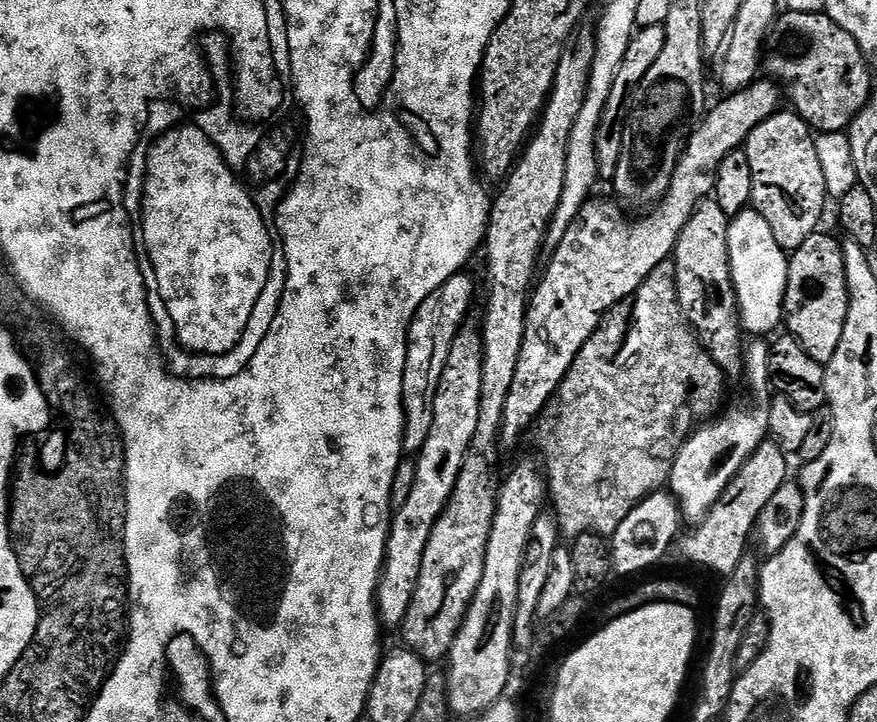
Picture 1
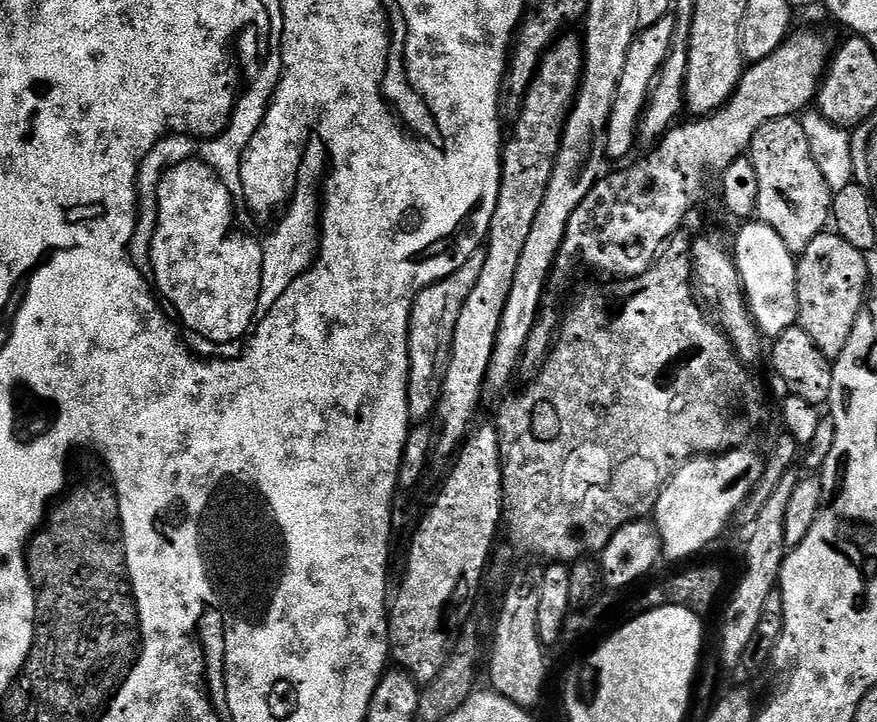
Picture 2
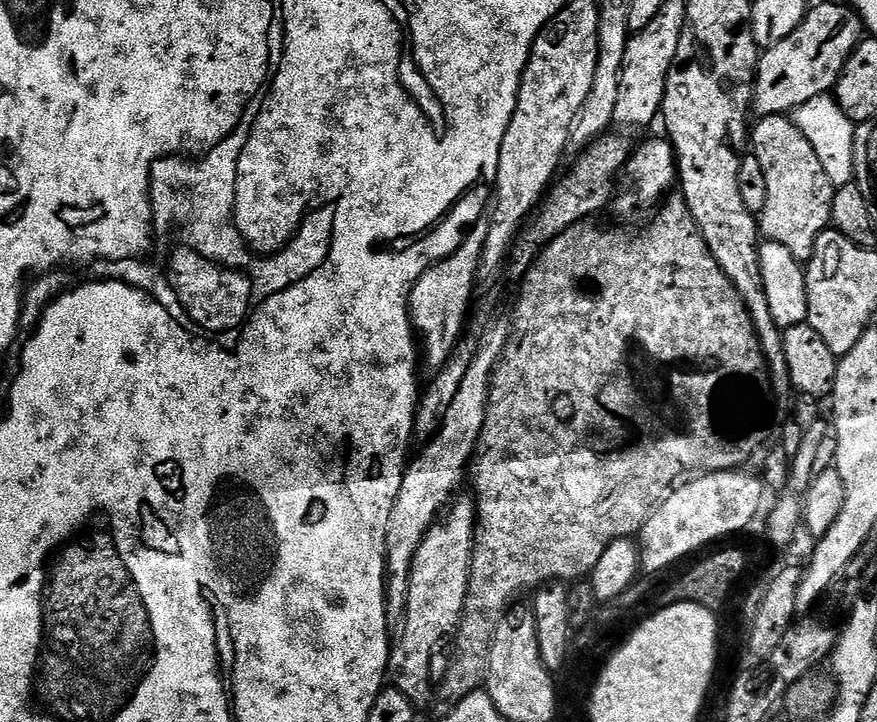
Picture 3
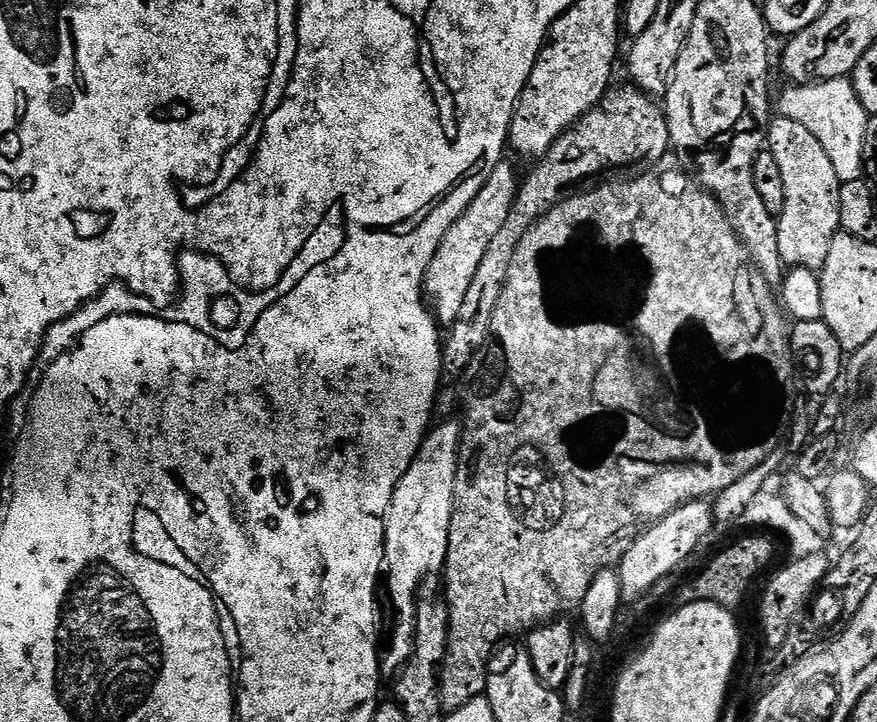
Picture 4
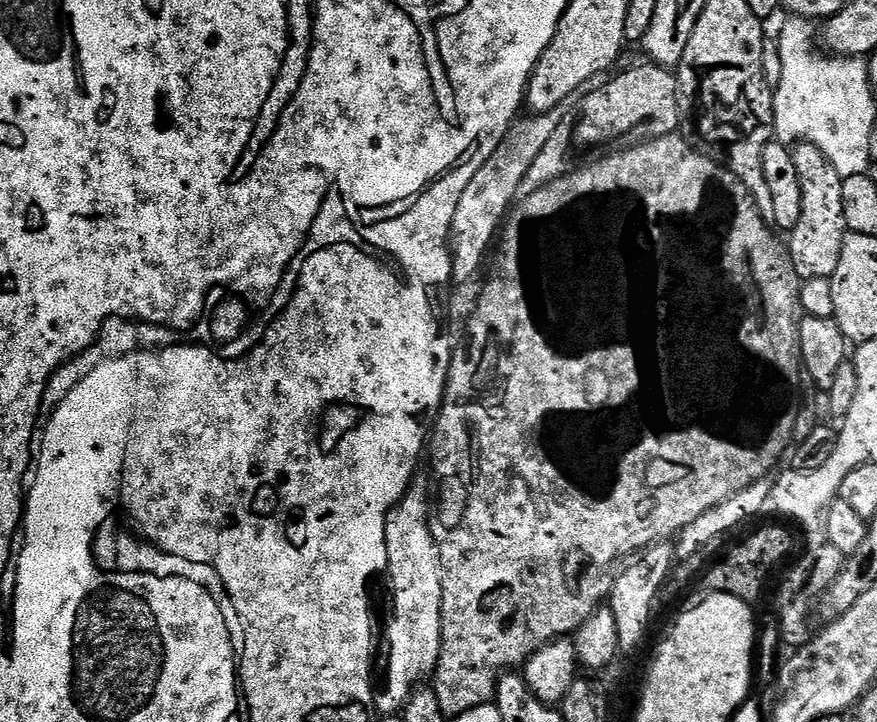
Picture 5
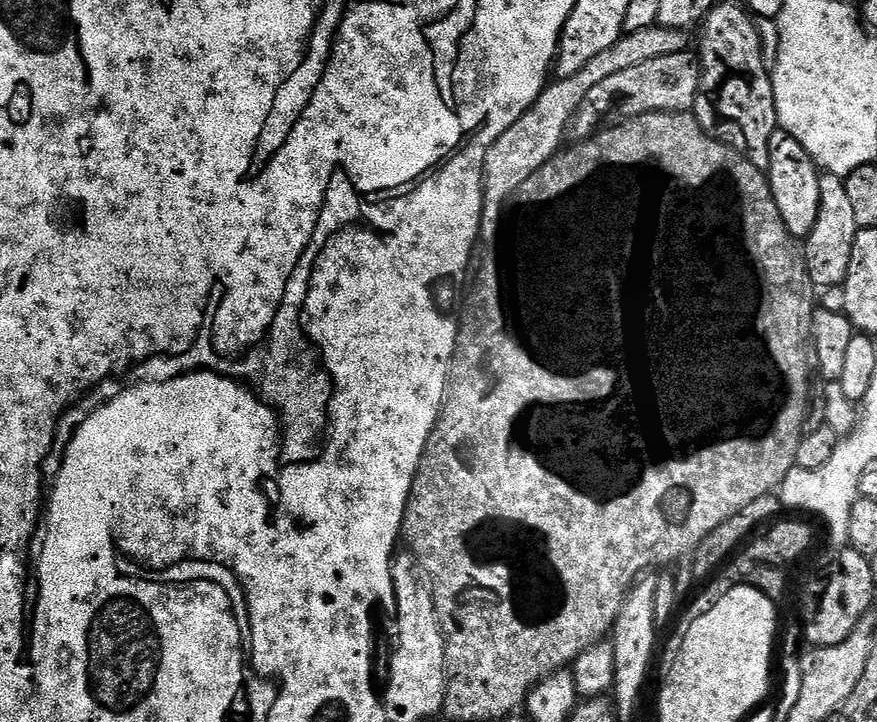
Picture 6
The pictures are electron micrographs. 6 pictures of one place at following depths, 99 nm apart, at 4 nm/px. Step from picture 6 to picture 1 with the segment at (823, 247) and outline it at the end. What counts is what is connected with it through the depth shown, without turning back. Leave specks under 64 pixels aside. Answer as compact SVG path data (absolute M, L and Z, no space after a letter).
M791 110L775 112L766 118L752 131L746 141L746 151L750 158L750 174L754 174L754 190L752 191L751 207L755 208L773 232L778 246L791 254L806 242L821 227L820 219L824 216L824 200L829 199L826 190L826 177L822 175L822 166L818 163L816 136L807 122Z

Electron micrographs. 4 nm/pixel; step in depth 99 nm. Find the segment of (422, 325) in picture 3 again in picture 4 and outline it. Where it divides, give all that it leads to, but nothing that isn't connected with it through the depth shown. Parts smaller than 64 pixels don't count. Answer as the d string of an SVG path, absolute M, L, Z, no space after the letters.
M507 162L496 164L486 178L482 190L478 190L474 202L470 202L470 206L466 206L458 222L454 222L454 226L446 230L430 266L424 271L424 294L441 325L451 326L458 318L462 302L470 290L470 282L474 282L474 273L478 271L482 258L486 258L490 242L494 242L502 222L506 222L512 209L512 199L516 196L517 187L518 176L516 180L515 170Z

